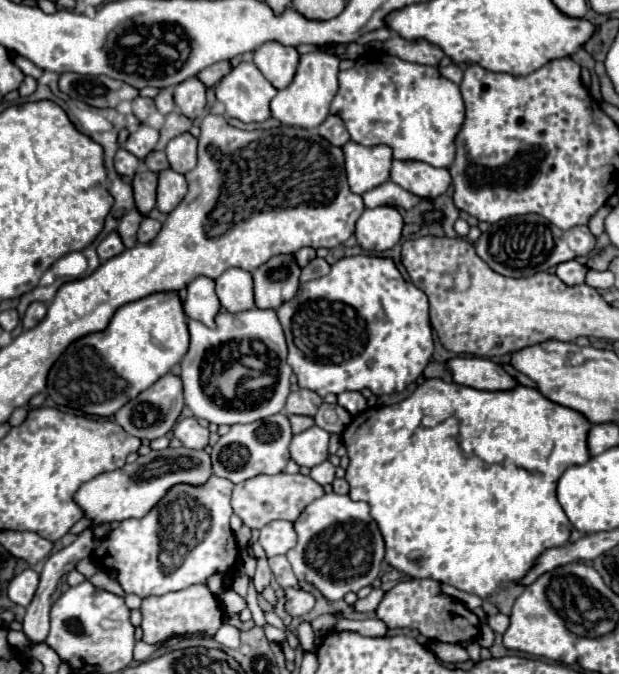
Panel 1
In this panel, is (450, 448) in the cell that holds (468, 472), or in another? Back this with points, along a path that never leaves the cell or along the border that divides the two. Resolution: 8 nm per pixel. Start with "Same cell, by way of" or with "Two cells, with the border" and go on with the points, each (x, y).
Same cell, by way of (457, 462)

